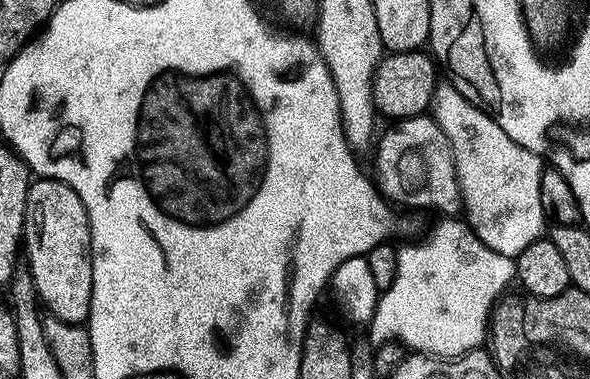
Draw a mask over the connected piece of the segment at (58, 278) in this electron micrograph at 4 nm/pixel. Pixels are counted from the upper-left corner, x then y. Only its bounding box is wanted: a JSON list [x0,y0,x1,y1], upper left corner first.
[22,179,92,326]

